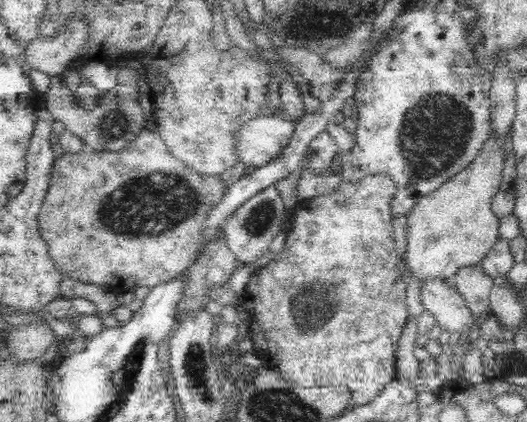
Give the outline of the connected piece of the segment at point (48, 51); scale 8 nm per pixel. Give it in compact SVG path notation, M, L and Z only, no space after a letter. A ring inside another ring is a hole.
M76 20L67 34L56 37L39 36L30 40L25 48L26 63L36 71L42 71L49 77L63 73L76 62L82 43L86 39L86 23Z

